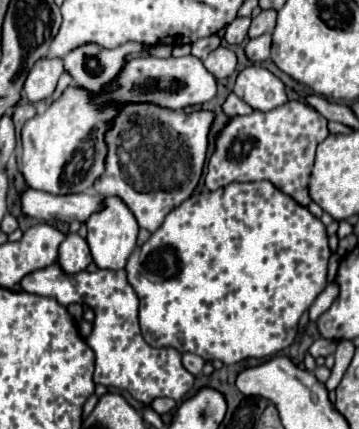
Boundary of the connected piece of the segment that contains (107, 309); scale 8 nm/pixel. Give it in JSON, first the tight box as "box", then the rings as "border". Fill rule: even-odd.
{"box":[20,262,194,404],"border":[[[54,262],[54,264],[46,266],[46,268],[42,268],[42,270],[30,272],[26,278],[20,280],[20,286],[22,286],[22,290],[26,290],[30,294],[52,296],[64,307],[78,302],[78,304],[88,304],[94,310],[93,330],[92,334],[86,338],[86,342],[96,354],[96,370],[94,370],[94,382],[96,384],[122,388],[122,390],[130,392],[142,404],[150,404],[158,396],[168,396],[168,398],[174,398],[174,400],[182,400],[182,396],[192,388],[194,376],[182,366],[178,350],[152,348],[142,338],[140,326],[138,326],[138,296],[134,294],[134,288],[130,286],[130,282],[126,282],[126,270],[96,270],[96,272],[86,272],[84,270],[84,272],[78,272],[78,274],[66,274],[60,268],[60,264]]]}

